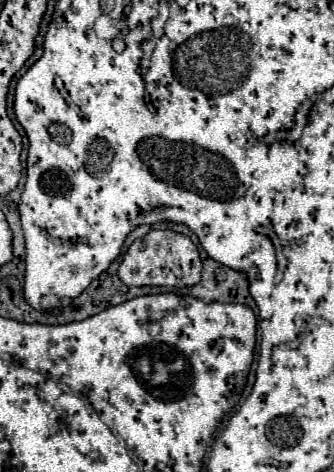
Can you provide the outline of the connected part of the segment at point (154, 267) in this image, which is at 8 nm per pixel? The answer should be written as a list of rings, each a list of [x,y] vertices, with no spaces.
[[[152,229],[146,237],[136,239],[118,269],[118,277],[124,285],[166,285],[166,287],[186,287],[200,281],[202,261],[196,245],[188,235],[170,229]]]

